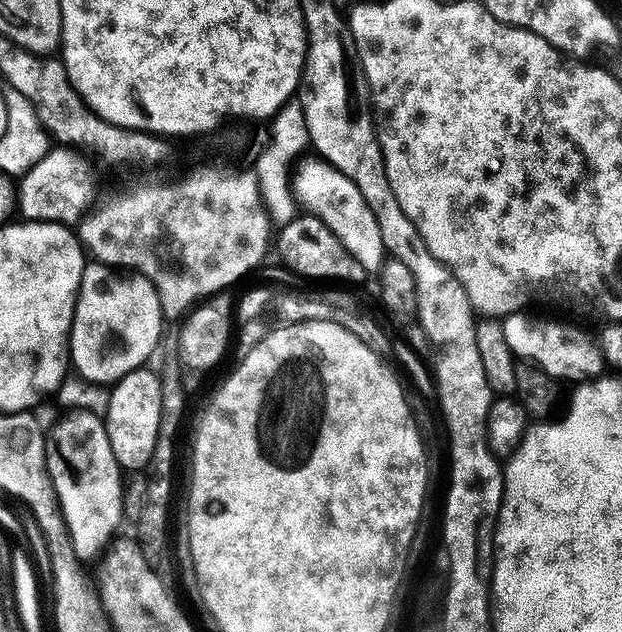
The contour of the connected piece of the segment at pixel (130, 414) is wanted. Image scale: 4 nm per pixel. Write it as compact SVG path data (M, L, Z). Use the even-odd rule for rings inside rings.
M151 367L134 369L110 386L105 422L113 455L123 471L143 471L151 464L159 428L164 424L163 386L164 382L159 381Z

